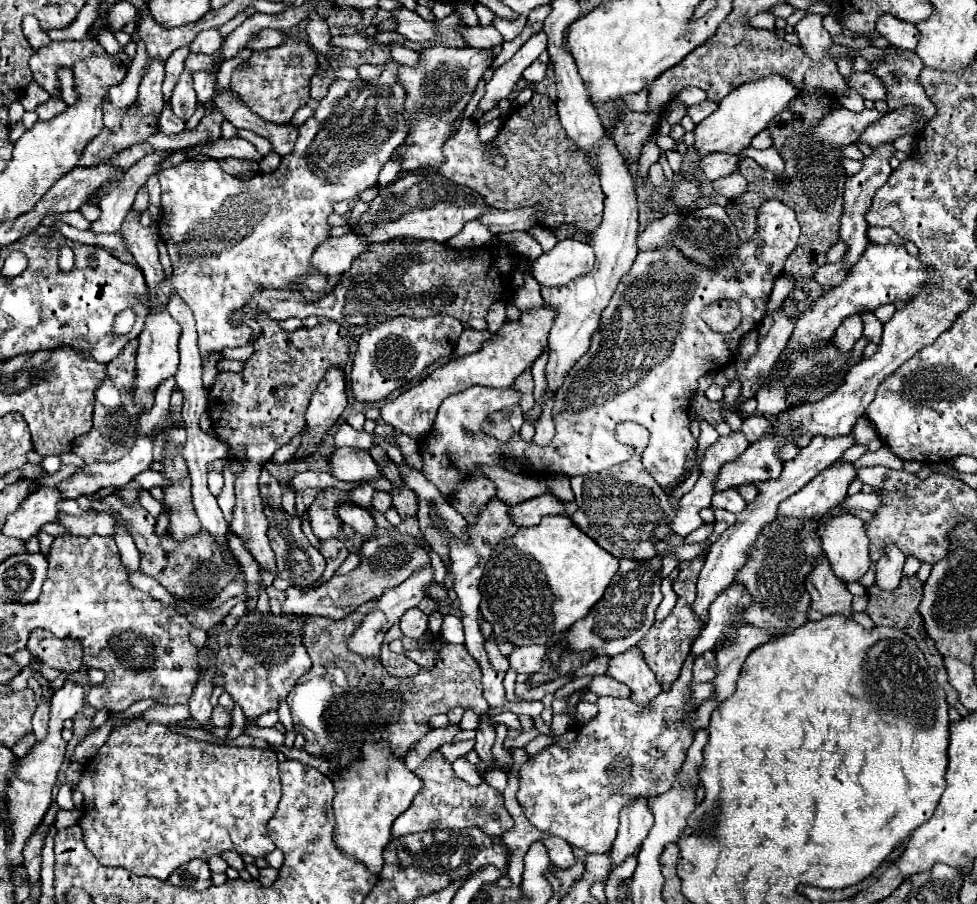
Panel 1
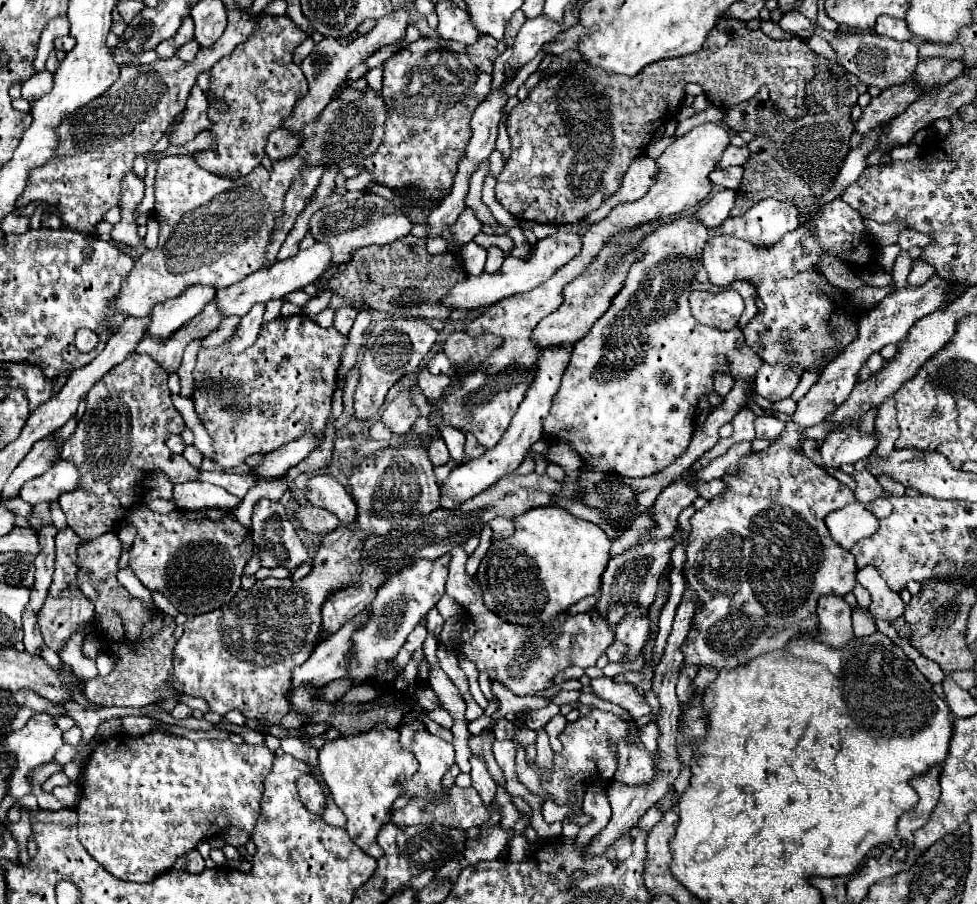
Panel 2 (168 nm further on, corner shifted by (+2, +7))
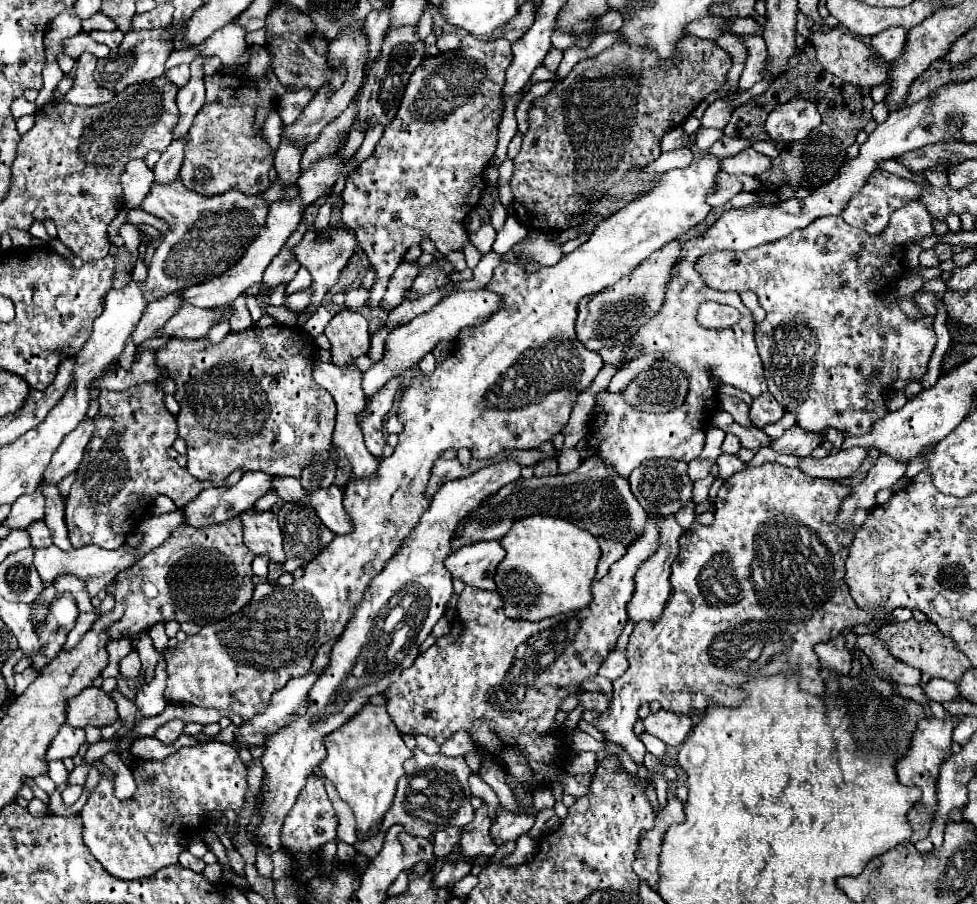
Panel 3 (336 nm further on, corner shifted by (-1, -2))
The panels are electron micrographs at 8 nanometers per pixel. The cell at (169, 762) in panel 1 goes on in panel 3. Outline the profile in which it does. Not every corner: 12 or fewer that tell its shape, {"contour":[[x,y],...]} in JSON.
{"contour":[[225,742],[135,758],[81,810],[111,876],[177,864],[213,812],[241,814],[249,770]]}

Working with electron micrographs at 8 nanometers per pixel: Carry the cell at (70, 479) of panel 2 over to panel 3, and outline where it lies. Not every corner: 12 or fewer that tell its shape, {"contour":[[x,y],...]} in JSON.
{"contour":[[41,488],[21,496],[5,520],[9,528],[25,528],[45,516]]}

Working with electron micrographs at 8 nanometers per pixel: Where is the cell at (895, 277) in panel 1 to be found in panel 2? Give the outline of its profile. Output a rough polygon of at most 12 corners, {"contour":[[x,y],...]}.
{"contour":[[782,365],[756,373],[754,393],[776,403],[792,395],[798,373]]}

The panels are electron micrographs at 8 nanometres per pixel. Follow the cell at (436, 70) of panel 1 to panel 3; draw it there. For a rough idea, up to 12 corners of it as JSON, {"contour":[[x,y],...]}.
{"contour":[[509,40],[425,56],[343,222],[379,308],[409,246],[445,256],[487,188]]}

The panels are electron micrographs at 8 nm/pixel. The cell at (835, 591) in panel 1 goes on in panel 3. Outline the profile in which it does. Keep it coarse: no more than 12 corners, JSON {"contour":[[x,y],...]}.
{"contour":[[843,634],[815,646],[821,668],[851,672]]}

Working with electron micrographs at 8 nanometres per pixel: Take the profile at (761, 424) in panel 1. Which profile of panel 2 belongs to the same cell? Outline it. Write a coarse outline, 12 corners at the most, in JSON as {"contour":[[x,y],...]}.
{"contour":[[756,417],[758,439],[778,439],[786,429],[776,417]]}

